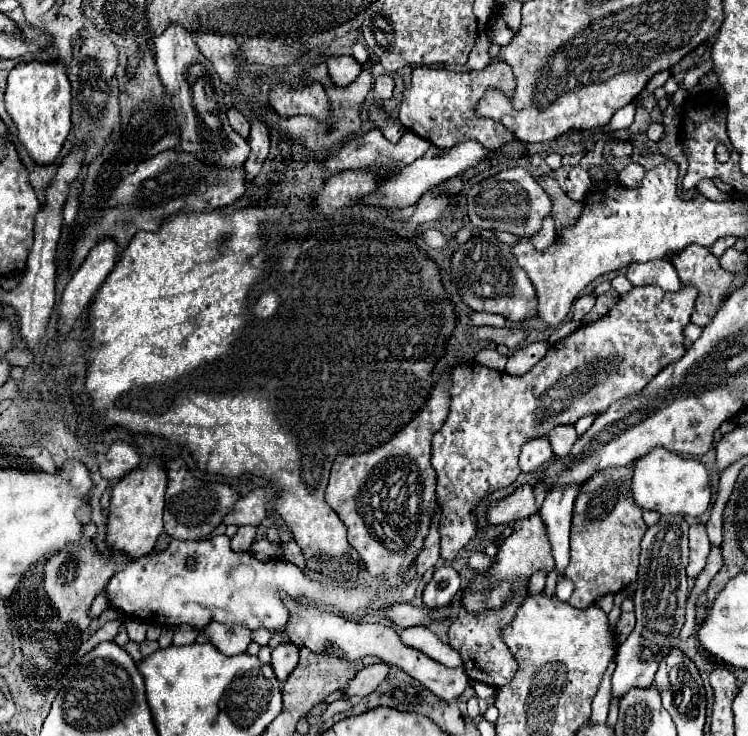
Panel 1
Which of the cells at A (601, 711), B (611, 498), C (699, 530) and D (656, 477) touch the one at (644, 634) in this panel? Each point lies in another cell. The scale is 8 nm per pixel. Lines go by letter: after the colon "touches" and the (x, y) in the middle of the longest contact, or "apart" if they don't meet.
A: touches (610, 680)
B: touches (638, 566)
C: touches (688, 554)
D: touches (675, 515)

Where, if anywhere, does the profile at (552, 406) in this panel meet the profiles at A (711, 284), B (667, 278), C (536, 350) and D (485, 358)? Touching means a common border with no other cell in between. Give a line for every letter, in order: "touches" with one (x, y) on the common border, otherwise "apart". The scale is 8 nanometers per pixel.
A: touches (695, 299)
B: touches (658, 286)
C: touches (528, 370)
D: touches (487, 366)

